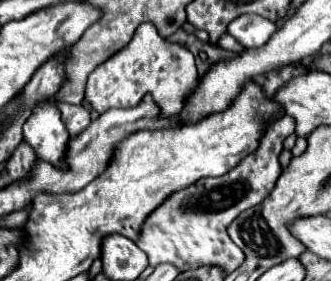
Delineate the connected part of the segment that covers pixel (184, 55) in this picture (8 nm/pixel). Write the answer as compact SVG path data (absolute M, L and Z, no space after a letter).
M142 23L124 49L114 53L108 61L100 63L88 75L84 97L98 113L104 113L112 107L138 105L140 99L150 93L162 109L162 115L174 115L182 109L182 101L192 91L196 81L198 71L194 65L194 55L186 47L160 37L152 23Z

